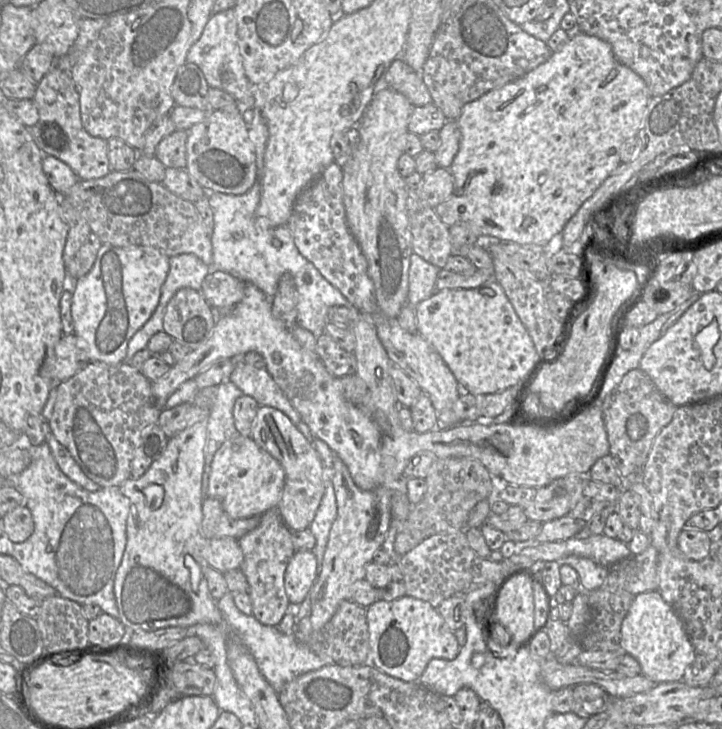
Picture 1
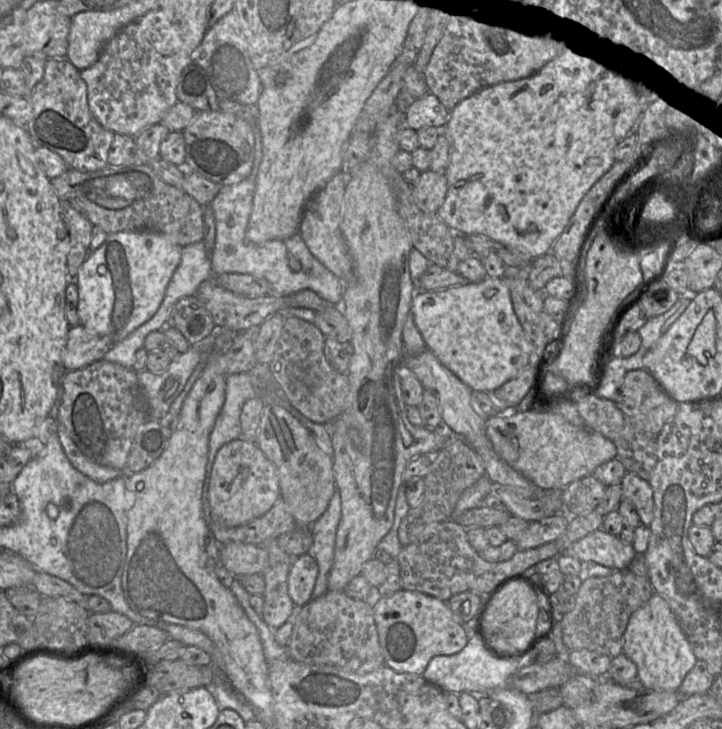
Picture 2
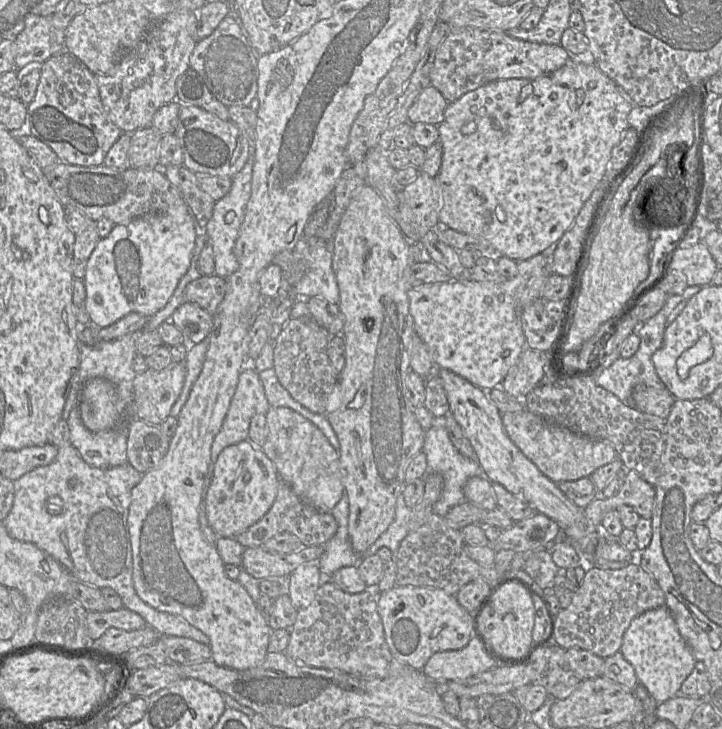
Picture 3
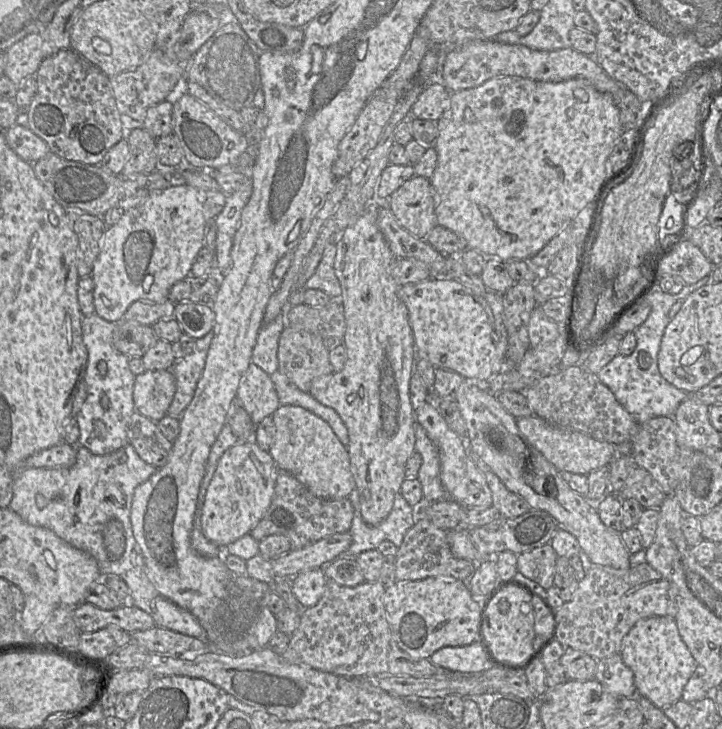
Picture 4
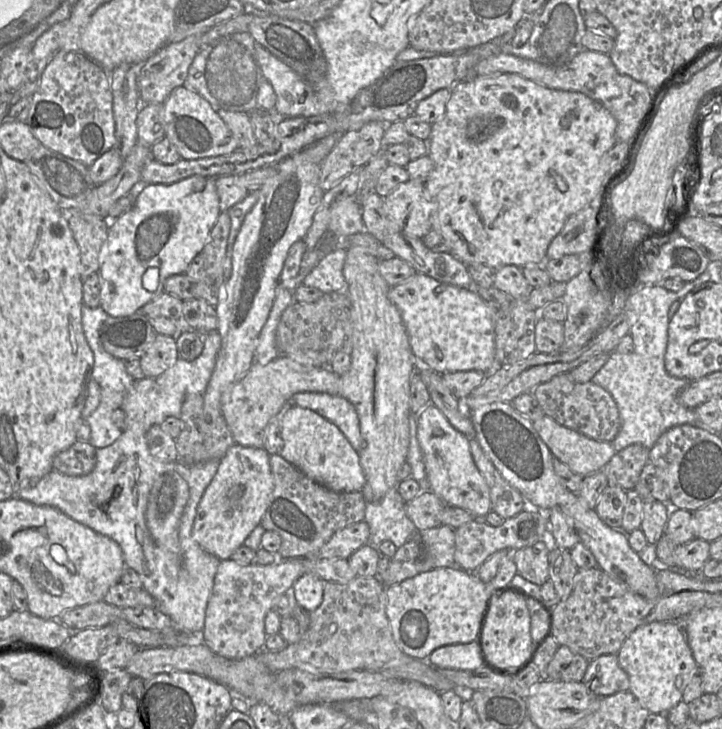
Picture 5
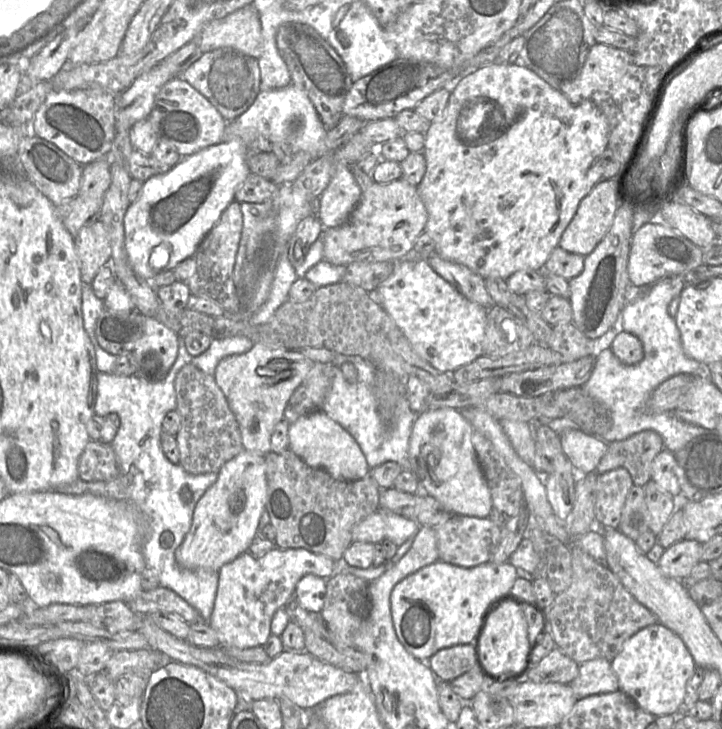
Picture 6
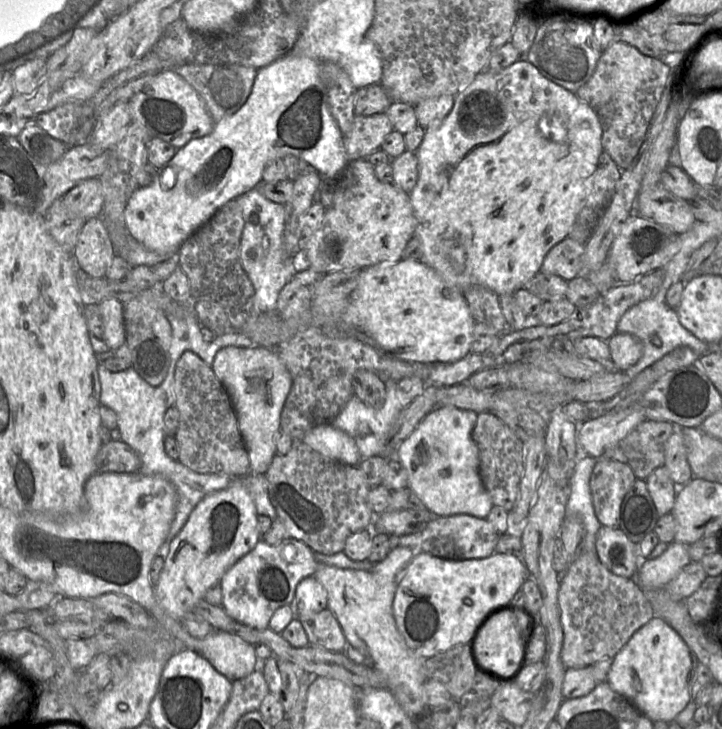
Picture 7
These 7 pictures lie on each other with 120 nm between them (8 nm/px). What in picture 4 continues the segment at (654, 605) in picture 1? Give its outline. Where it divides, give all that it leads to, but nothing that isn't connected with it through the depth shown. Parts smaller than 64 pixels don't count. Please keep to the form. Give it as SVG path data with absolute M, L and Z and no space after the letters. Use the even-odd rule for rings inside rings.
M669 616L637 621L624 637L619 654L634 674L636 697L644 697L660 709L681 699L683 689L698 665L680 637L675 619Z

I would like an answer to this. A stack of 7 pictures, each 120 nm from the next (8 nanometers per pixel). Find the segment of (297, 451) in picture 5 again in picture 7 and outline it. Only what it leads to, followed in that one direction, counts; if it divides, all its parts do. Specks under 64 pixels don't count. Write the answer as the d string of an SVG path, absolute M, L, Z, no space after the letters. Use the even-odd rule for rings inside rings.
M332 423L313 427L301 441L323 456L350 466L358 466L362 461L354 439Z

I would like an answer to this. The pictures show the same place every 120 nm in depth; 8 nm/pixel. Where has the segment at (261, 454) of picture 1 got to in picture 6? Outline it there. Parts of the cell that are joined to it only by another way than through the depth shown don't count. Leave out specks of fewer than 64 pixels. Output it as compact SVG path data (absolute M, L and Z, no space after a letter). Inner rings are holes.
M244 449L221 467L217 473L216 482L205 491L197 502L191 528L175 552L175 559L179 566L189 570L209 569L219 571L224 564L247 552L257 536L260 517L266 510L266 496L265 456Z

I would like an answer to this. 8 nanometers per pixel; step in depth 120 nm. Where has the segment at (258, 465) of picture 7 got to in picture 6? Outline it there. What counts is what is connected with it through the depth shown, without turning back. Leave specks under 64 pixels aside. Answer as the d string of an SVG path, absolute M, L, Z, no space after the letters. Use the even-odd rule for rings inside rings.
M262 343L253 344L245 353L229 355L219 361L213 376L237 421L245 450L264 456L271 451L270 438L274 428L283 419L290 396L313 363L297 350Z

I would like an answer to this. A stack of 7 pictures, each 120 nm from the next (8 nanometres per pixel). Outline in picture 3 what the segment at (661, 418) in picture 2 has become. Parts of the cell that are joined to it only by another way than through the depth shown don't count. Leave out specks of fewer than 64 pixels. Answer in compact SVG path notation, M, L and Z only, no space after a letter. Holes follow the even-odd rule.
M638 384L632 390L632 400L637 410L666 419L676 399L666 388L656 389Z

